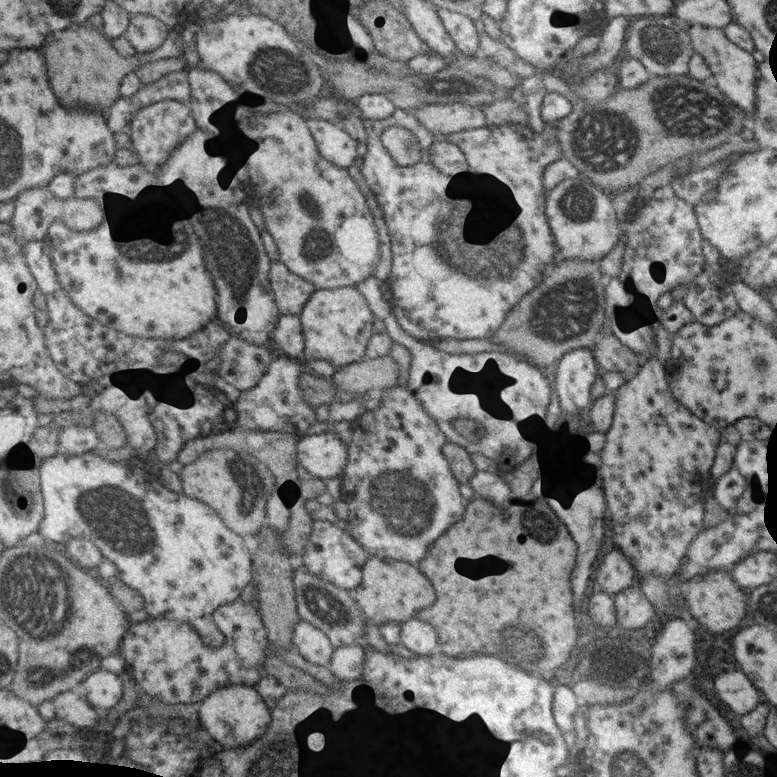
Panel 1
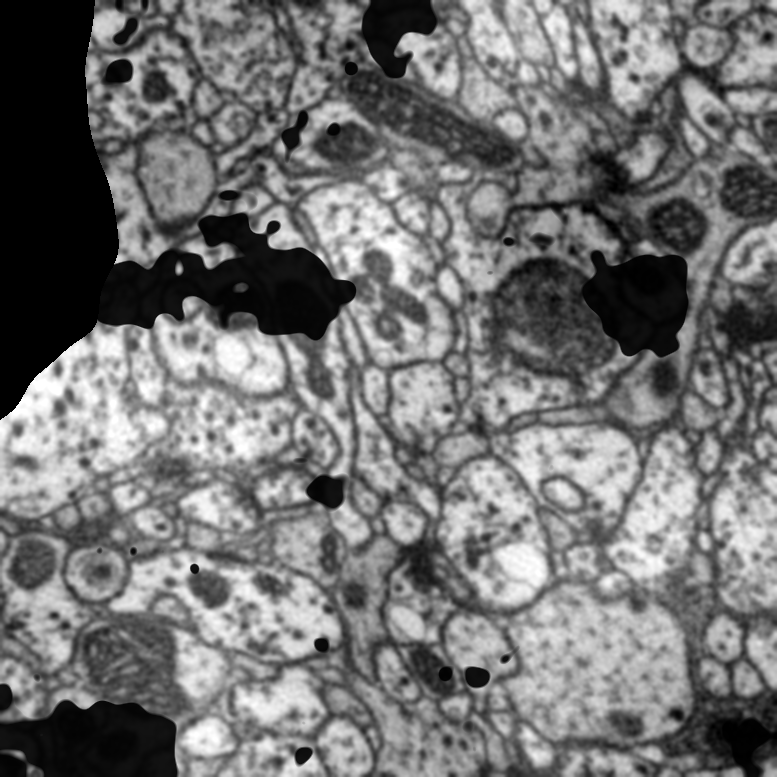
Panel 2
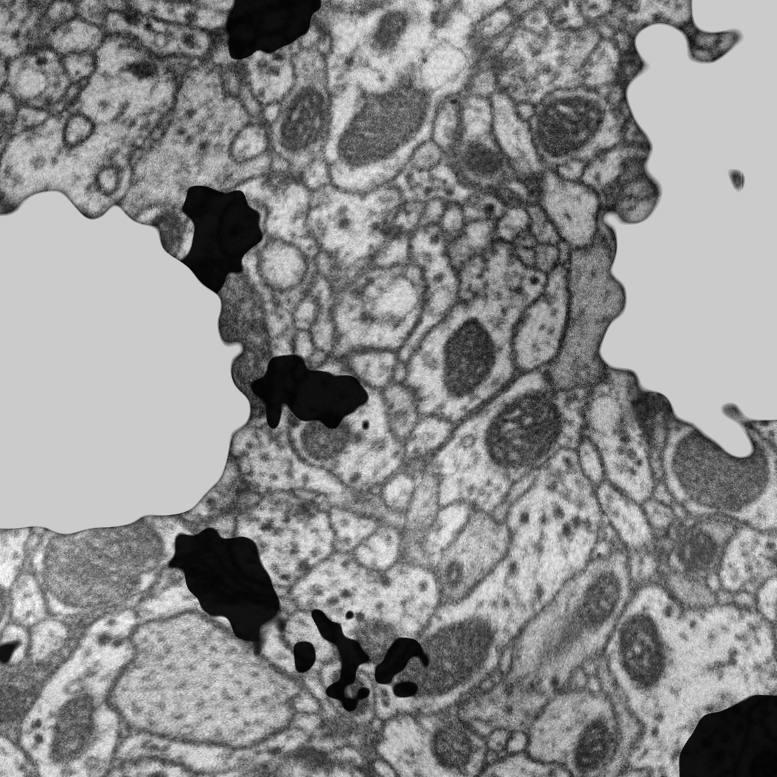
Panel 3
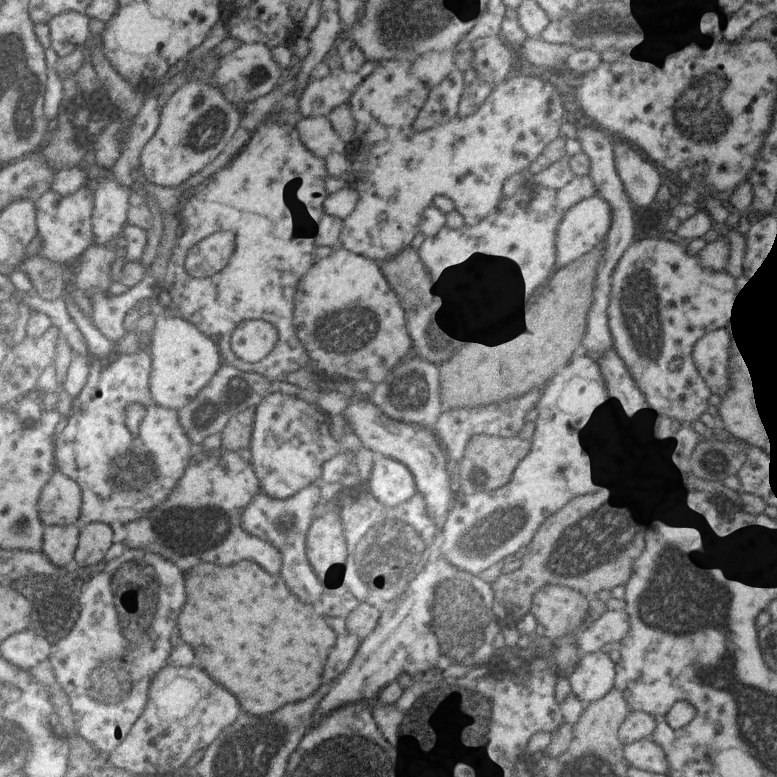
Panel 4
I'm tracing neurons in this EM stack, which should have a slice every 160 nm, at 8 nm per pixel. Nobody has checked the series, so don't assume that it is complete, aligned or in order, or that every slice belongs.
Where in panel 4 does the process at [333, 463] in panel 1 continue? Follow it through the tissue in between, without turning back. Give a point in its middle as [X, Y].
[391, 484]

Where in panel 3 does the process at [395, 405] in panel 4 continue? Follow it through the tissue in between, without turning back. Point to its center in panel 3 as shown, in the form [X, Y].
[397, 490]

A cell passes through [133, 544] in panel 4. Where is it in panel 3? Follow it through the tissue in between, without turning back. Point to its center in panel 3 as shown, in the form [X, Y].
[177, 593]

